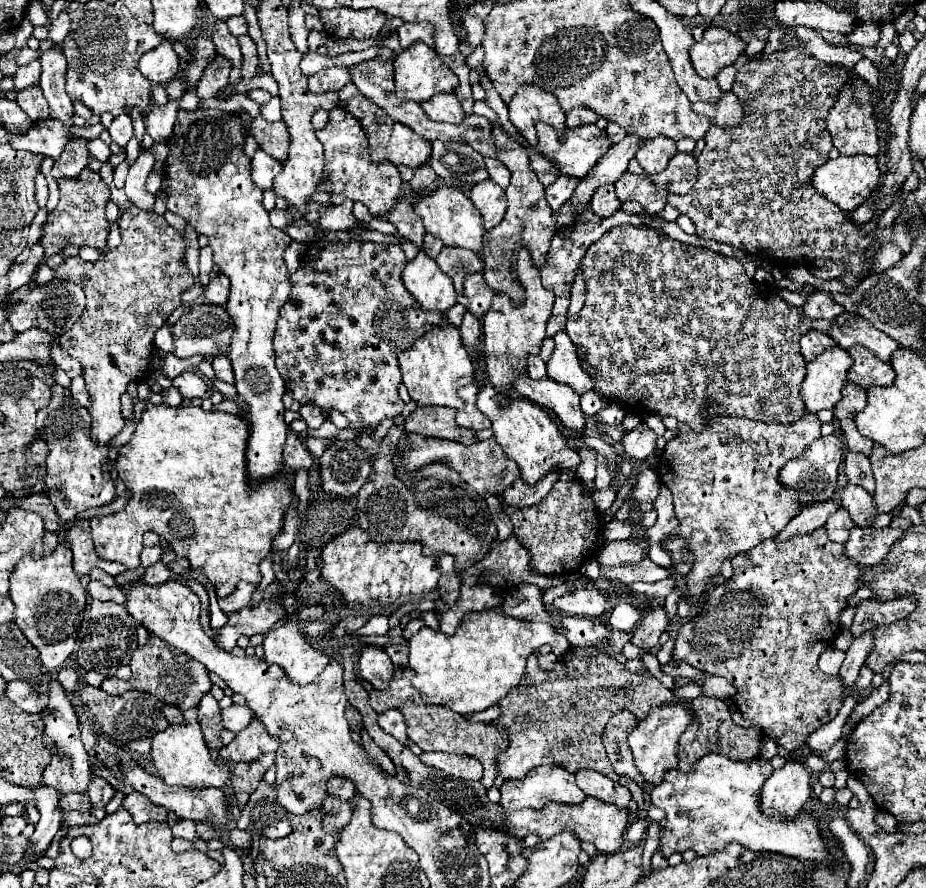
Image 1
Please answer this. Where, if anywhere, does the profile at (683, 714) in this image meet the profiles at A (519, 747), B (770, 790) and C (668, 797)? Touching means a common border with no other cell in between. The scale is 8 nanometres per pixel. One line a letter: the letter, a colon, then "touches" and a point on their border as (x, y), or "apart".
A: touches (657, 706)
B: apart
C: touches (664, 775)

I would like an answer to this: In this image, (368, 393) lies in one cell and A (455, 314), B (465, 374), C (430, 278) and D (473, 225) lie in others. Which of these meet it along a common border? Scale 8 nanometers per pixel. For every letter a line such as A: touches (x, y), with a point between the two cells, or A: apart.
A: touches (444, 317)
B: touches (412, 345)
C: touches (412, 295)
D: apart

